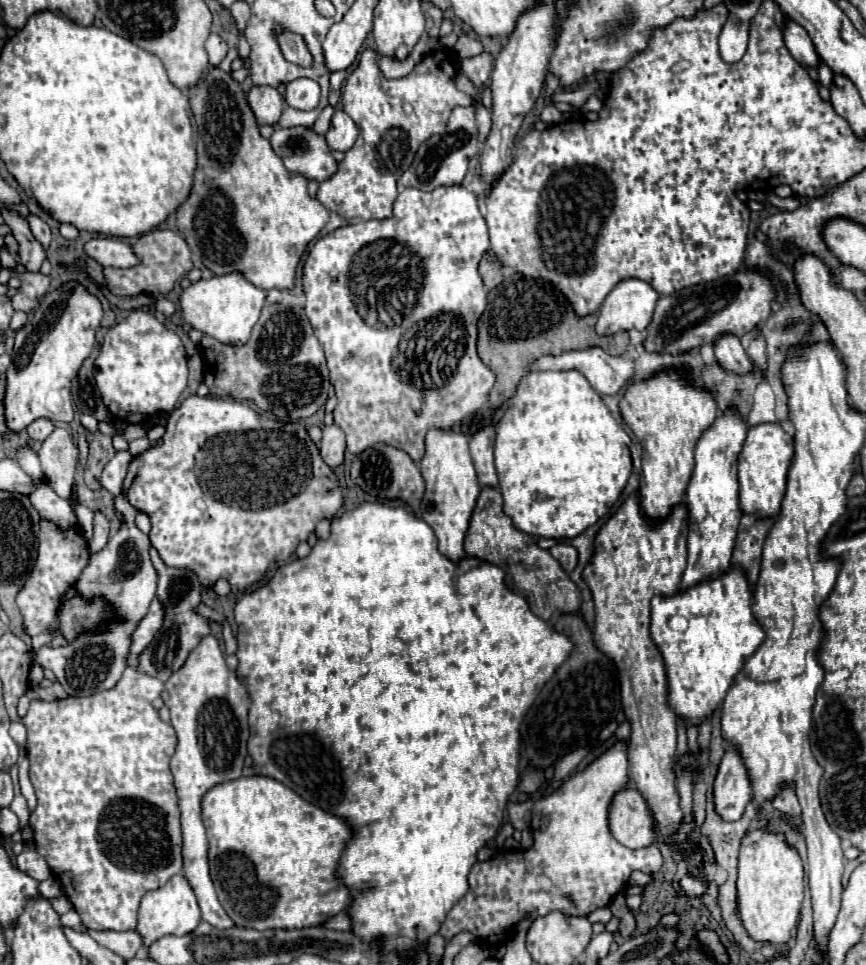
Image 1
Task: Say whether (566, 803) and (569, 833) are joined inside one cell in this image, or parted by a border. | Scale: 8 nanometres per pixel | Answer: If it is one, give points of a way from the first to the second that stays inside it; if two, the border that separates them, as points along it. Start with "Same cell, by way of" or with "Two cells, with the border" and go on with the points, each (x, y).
Same cell, by way of (571, 818)

